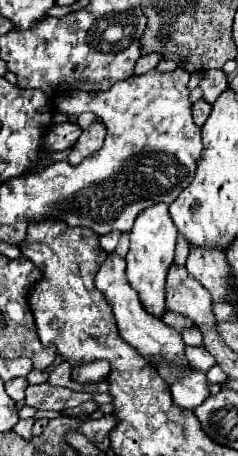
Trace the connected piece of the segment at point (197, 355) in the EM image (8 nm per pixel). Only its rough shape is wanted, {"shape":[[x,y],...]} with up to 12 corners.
{"shape":[[185,346],[193,368],[207,372],[215,358],[203,346]]}

